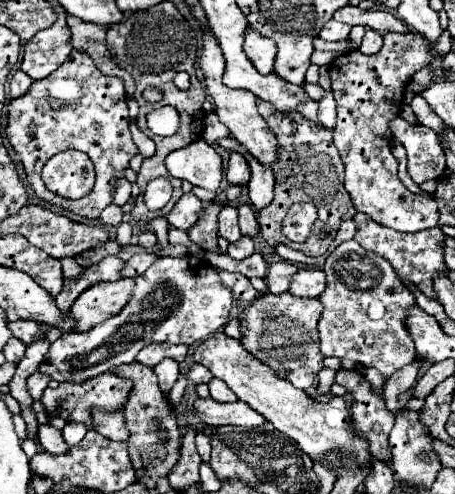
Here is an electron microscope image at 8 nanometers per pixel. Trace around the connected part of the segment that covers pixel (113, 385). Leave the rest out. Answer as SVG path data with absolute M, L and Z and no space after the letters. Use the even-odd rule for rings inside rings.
M103 372L83 384L71 384L71 382L63 382L59 388L47 388L41 402L45 404L45 410L49 414L57 414L61 418L65 418L67 422L81 422L87 428L91 426L91 408L107 408L107 410L117 410L119 406L123 406L129 398L129 392L133 388L133 382L127 378L121 378L113 372Z

